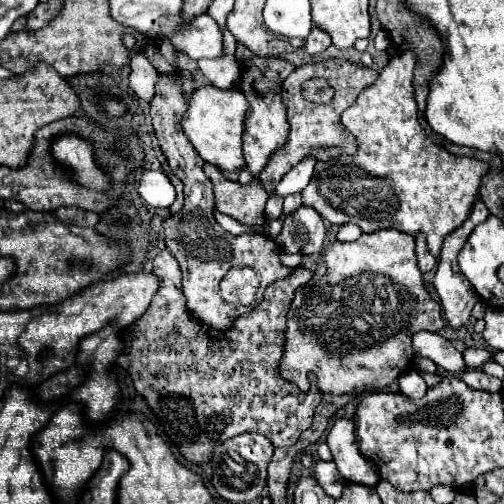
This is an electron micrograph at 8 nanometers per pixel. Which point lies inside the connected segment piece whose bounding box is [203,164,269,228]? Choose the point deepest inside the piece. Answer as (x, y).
(245, 204)

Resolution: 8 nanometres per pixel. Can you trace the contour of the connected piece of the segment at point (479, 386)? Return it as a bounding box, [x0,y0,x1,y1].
[459,370,501,392]

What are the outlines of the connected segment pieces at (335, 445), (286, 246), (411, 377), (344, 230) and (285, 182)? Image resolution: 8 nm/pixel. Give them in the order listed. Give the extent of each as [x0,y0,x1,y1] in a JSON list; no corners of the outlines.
[[327,418,379,486],[273,204,325,254],[399,370,427,398],[336,224,361,241],[275,158,317,198]]

